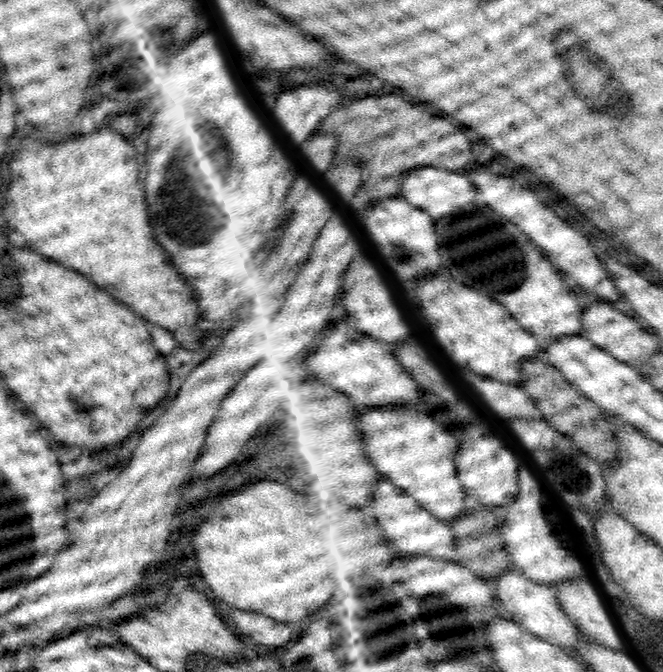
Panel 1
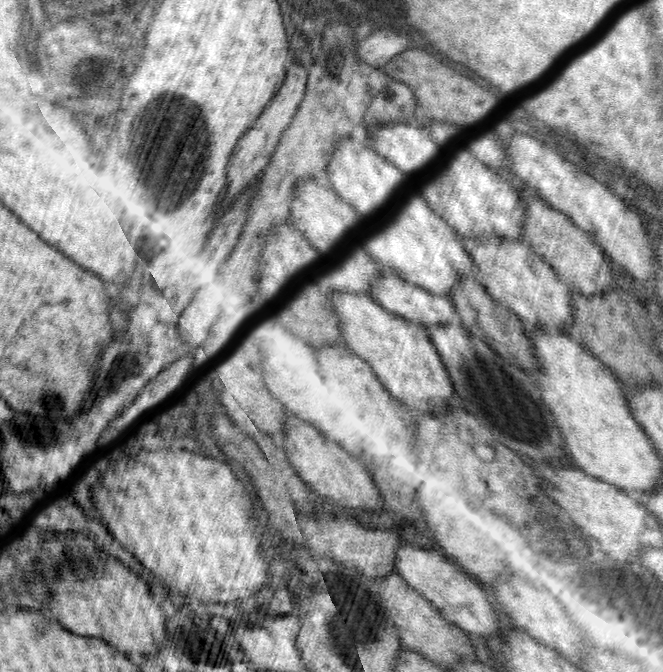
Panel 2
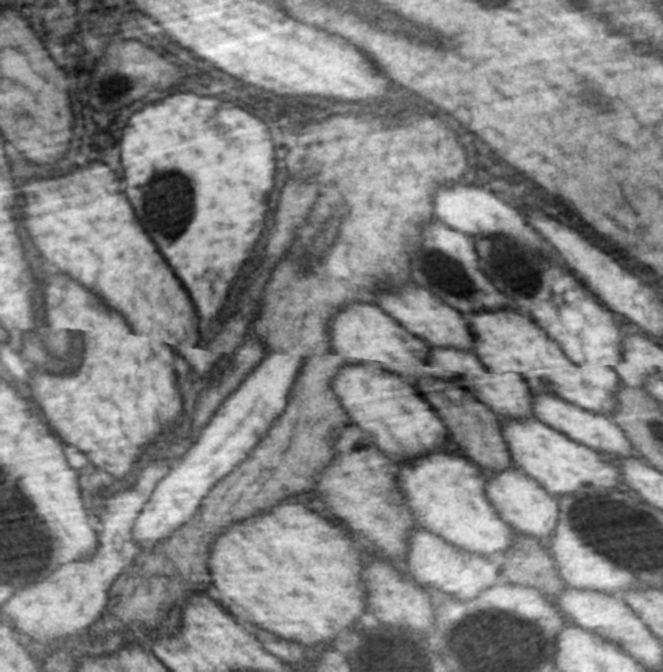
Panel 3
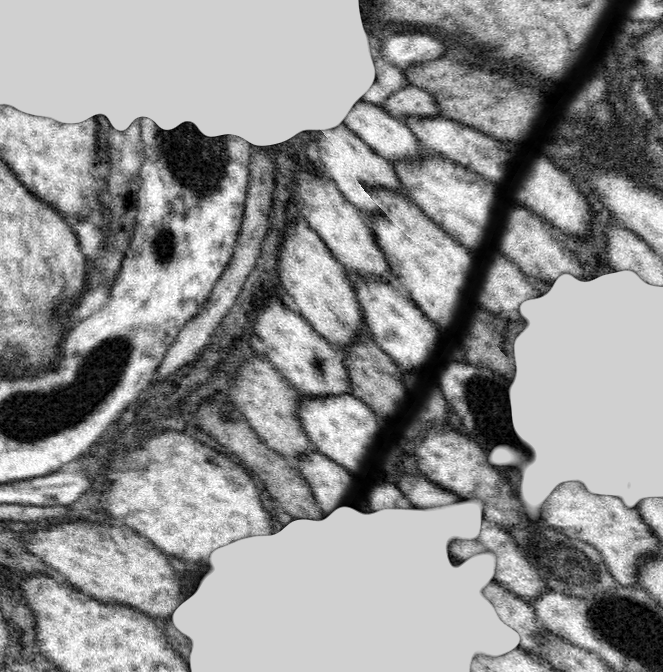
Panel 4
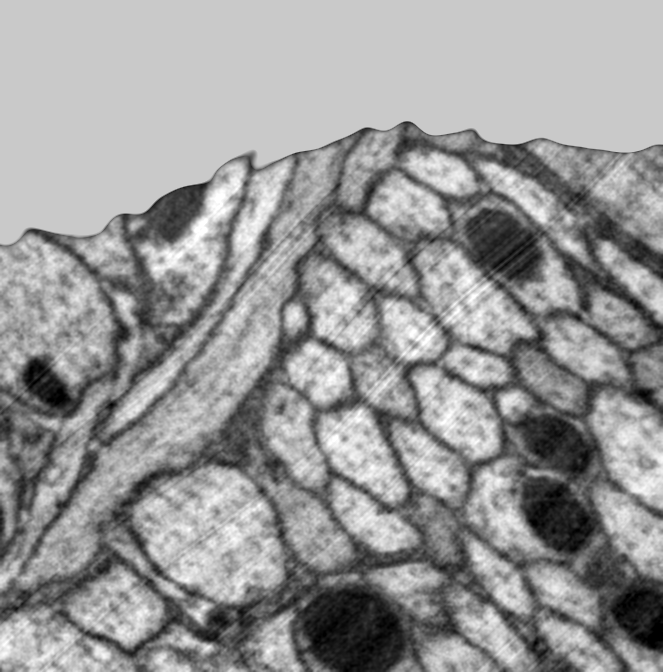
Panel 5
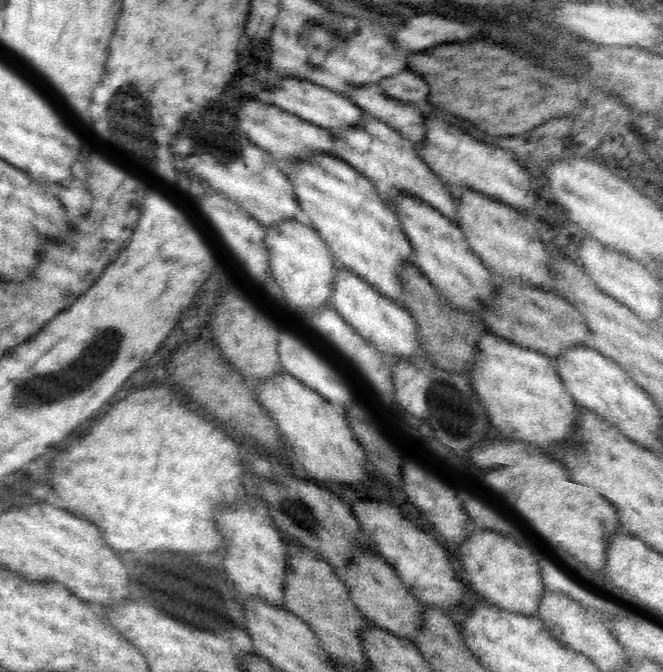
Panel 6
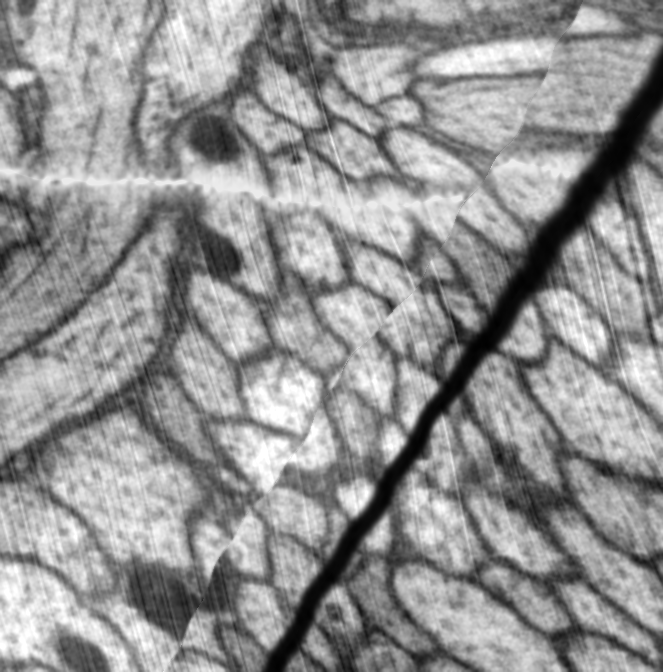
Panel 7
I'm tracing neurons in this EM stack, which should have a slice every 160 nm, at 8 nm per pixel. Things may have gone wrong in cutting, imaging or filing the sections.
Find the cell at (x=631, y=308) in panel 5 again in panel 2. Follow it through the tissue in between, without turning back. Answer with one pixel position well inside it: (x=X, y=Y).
(x=557, y=239)

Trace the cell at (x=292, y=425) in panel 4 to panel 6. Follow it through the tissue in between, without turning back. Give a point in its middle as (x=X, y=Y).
(x=249, y=333)

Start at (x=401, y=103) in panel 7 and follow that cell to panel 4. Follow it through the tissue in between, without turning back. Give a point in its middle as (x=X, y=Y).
(x=412, y=102)

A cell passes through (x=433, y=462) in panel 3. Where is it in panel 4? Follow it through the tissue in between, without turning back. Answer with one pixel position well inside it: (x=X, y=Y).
(x=343, y=430)

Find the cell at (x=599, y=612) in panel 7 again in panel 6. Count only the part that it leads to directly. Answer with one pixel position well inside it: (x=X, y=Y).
(x=651, y=640)

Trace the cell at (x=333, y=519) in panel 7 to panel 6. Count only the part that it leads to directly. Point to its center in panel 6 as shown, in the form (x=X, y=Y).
(x=374, y=589)

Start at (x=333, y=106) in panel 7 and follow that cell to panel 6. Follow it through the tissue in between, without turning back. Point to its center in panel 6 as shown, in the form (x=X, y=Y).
(x=403, y=117)

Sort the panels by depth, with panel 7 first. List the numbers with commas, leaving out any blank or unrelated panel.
7, 6, 4, 2, 5, 1, 3

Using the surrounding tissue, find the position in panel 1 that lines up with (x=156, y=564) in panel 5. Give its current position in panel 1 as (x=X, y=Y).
(x=182, y=567)

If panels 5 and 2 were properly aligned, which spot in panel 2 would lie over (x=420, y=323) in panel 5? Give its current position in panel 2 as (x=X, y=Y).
(x=373, y=274)

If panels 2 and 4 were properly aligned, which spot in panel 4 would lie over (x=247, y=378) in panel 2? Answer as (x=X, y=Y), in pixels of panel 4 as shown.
(x=307, y=440)

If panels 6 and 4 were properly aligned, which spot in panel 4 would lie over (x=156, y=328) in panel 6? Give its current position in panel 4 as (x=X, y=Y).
(x=143, y=359)

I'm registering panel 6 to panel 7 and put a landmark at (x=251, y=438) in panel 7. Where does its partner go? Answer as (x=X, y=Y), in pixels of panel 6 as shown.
(x=264, y=370)

